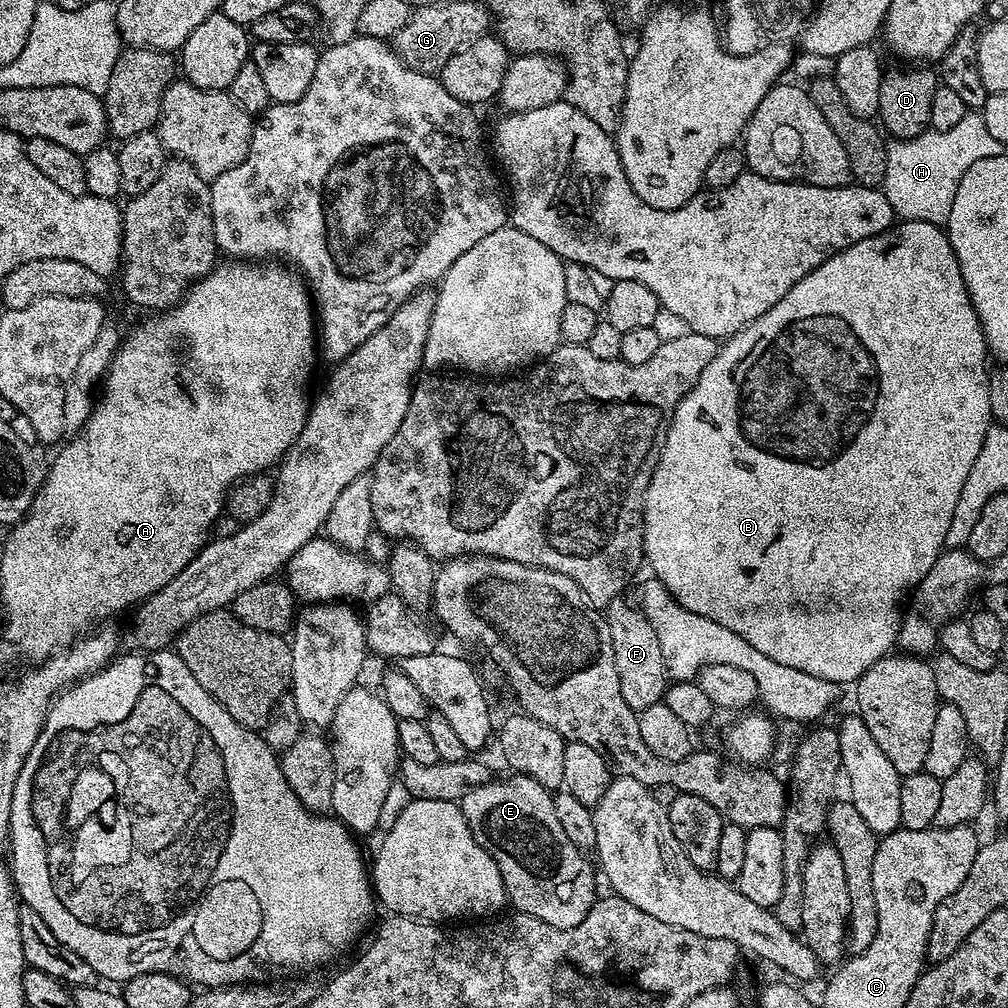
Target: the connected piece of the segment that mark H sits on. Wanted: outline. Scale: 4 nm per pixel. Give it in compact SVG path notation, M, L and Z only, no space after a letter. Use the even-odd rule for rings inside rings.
M970 110L958 126L945 132L929 130L913 140L893 139L886 154L886 174L882 191L890 202L893 213L900 220L917 220L931 224L947 225L954 206L954 194L962 186L966 170L982 158L1001 155L998 138L986 130L986 122L979 111Z

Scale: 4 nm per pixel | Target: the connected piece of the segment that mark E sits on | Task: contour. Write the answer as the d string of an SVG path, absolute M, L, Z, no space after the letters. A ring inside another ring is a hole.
M519 774L509 775L509 780L501 784L489 782L471 788L465 792L458 802L478 846L498 862L498 870L502 874L504 883L504 895L509 905L518 912L525 912L542 922L546 922L555 928L573 928L586 918L586 914L596 903L597 869L593 861L587 860L585 853L562 830L562 822L558 822L558 813L554 811L553 793L542 787L534 778Z

